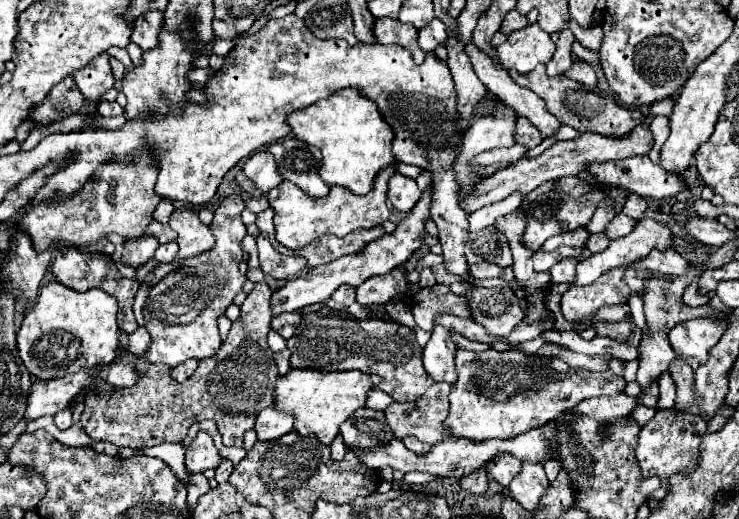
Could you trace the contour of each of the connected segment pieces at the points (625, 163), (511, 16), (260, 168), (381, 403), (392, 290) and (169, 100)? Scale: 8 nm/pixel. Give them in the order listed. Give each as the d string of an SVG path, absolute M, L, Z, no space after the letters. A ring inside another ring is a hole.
M648 155L628 157L622 161L594 163L588 167L588 173L598 181L628 187L632 193L644 199L672 199L688 189L682 177L660 171L660 167L654 165Z
M514 9L514 11L510 11L510 13L504 17L500 31L502 31L504 35L510 35L512 31L520 31L520 29L524 29L524 27L536 23L536 17L538 17L538 11L536 11L536 9L530 11L530 13L526 13L526 15L522 15L522 13L518 13L518 11Z
M268 151L254 153L246 161L242 171L248 173L248 179L252 179L252 183L256 183L256 187L260 187L260 191L264 191L264 193L268 193L270 189L278 187L284 181L282 175L278 173L274 157Z
M372 389L372 391L368 391L368 397L366 397L366 407L370 407L370 409L384 409L384 407L388 407L388 403L392 403L392 397L390 395L386 395L384 391L380 391L380 389Z
M394 268L388 275L380 275L376 279L368 279L356 289L356 299L360 305L384 305L394 295L404 293L407 287L405 275Z
M182 23L176 33L168 31L166 25L162 25L158 33L158 45L150 51L144 51L142 65L130 69L122 79L122 91L128 99L124 107L126 121L132 119L146 119L152 115L168 115L172 107L184 107L188 105L186 93L192 89L192 81L188 79L188 71L194 69L194 61L202 55L212 55L212 47L216 43L216 37L204 47L204 49L190 49L188 43L194 39L190 27Z

